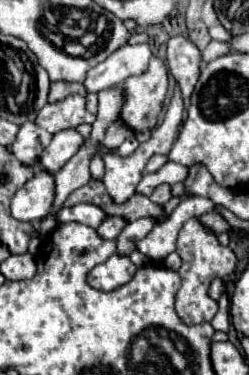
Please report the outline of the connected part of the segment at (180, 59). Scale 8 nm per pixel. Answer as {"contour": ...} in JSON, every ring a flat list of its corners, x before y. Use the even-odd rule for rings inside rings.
{"contour":[[171,37,167,43,167,63,171,75,181,87,181,95,185,99,183,115,187,115,193,87,201,75,201,51,189,37]]}

